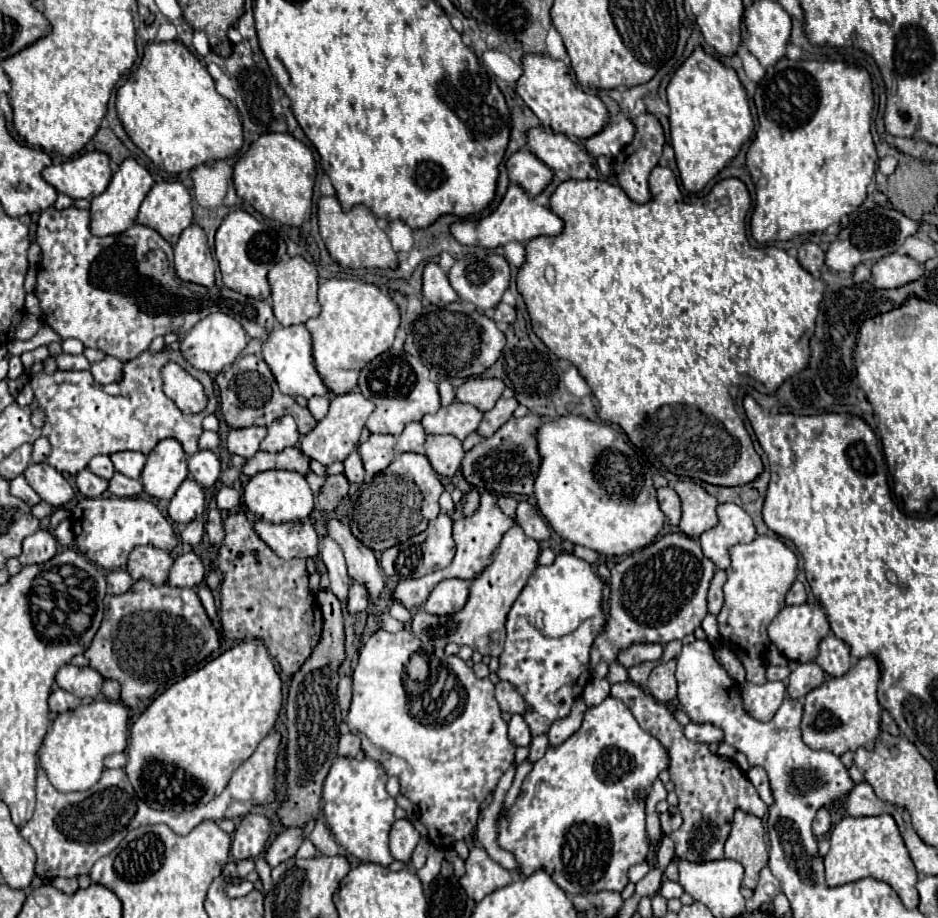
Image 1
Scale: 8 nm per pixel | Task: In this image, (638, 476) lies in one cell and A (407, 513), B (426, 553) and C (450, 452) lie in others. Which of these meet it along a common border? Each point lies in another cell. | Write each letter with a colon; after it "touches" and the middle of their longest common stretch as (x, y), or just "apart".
A: apart
B: apart
C: apart

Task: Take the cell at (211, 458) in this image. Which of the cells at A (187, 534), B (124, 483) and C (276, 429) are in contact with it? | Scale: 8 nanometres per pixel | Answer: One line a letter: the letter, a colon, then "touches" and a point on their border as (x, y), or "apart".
A: apart
B: apart
C: apart

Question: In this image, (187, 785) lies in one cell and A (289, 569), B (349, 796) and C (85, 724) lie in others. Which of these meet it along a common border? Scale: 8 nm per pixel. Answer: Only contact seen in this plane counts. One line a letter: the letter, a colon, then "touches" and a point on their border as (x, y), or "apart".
A: touches (265, 648)
B: apart
C: touches (128, 736)

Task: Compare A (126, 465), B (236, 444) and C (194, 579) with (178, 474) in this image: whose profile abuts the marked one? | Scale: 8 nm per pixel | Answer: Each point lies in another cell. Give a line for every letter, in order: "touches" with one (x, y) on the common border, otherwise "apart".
A: touches (143, 467)
B: apart
C: apart

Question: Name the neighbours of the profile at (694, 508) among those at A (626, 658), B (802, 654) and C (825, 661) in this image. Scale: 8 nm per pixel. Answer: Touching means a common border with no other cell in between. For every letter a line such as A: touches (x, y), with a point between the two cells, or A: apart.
A: apart
B: apart
C: apart

